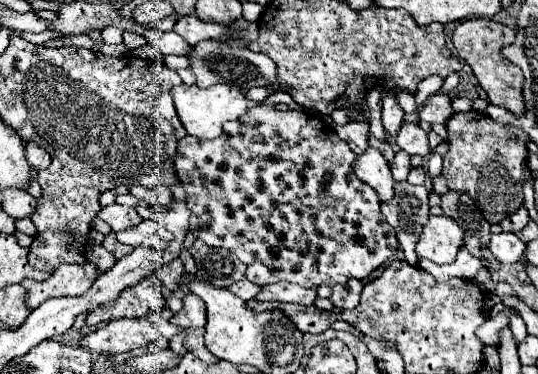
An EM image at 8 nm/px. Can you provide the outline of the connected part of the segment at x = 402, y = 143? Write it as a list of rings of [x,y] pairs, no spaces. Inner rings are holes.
[[[412,121],[402,123],[398,137],[396,137],[396,145],[402,151],[406,151],[408,155],[420,155],[420,157],[430,155],[426,133],[422,131],[422,127],[418,123],[412,123]]]

